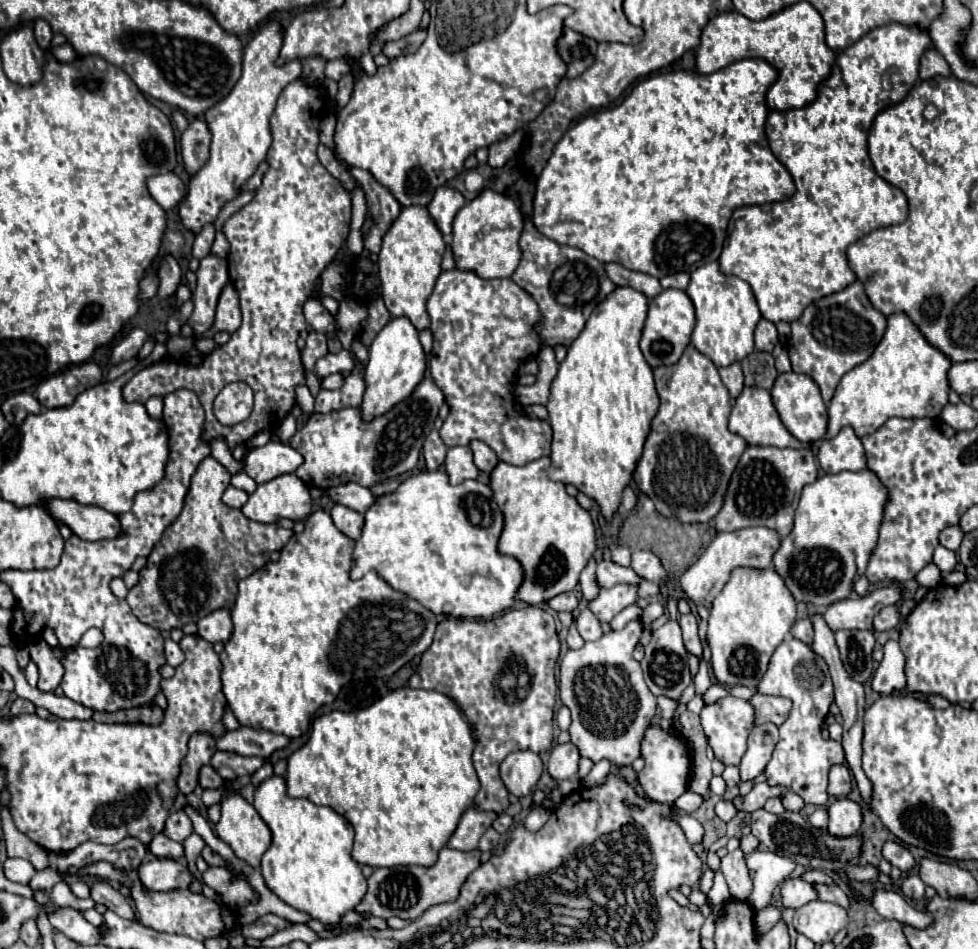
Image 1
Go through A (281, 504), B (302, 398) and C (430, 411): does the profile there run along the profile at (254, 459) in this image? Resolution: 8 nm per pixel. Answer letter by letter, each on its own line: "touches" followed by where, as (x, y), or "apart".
A: touches (275, 477)
B: apart
C: touches (299, 454)

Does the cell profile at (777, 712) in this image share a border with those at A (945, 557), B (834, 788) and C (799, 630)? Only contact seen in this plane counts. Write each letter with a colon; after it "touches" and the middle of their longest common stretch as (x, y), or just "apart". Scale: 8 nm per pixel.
A: apart
B: apart
C: apart

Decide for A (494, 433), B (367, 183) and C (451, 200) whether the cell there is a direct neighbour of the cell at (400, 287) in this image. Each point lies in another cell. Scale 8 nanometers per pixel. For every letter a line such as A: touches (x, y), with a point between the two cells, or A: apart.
A: touches (427, 299)
B: touches (387, 230)
C: touches (435, 225)

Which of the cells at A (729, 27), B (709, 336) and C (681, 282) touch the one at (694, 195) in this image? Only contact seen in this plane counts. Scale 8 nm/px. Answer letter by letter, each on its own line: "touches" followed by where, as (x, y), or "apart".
A: touches (740, 60)
B: touches (703, 264)
C: touches (674, 273)

